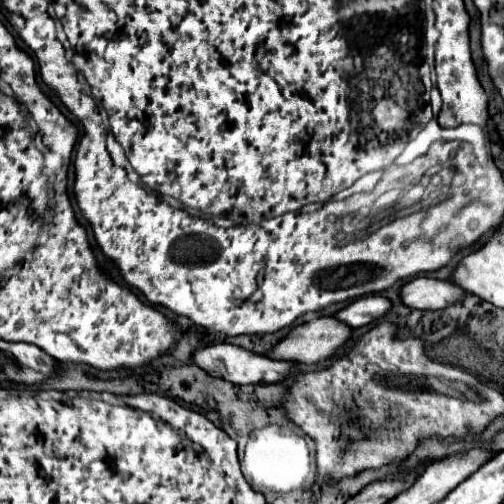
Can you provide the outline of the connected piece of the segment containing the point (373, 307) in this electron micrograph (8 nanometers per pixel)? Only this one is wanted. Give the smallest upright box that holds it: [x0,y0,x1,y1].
[333,296,391,328]

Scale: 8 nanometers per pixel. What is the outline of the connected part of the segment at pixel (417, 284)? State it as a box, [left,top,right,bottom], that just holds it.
[399,278,465,310]

